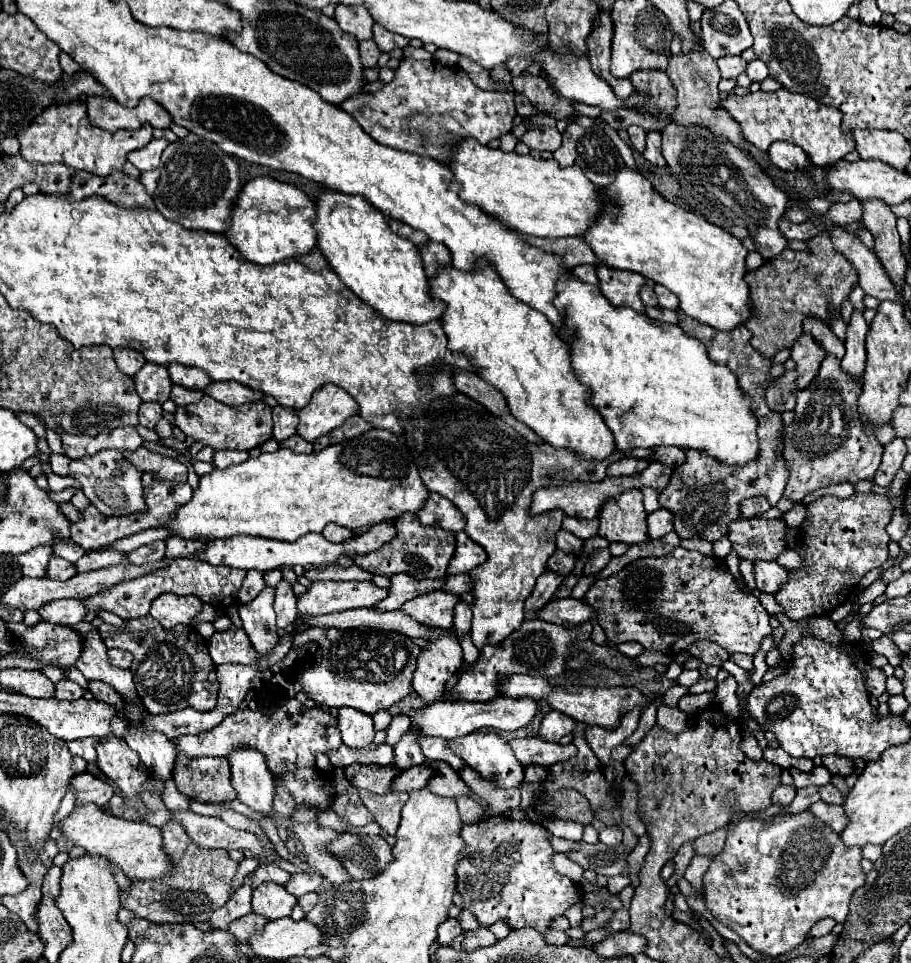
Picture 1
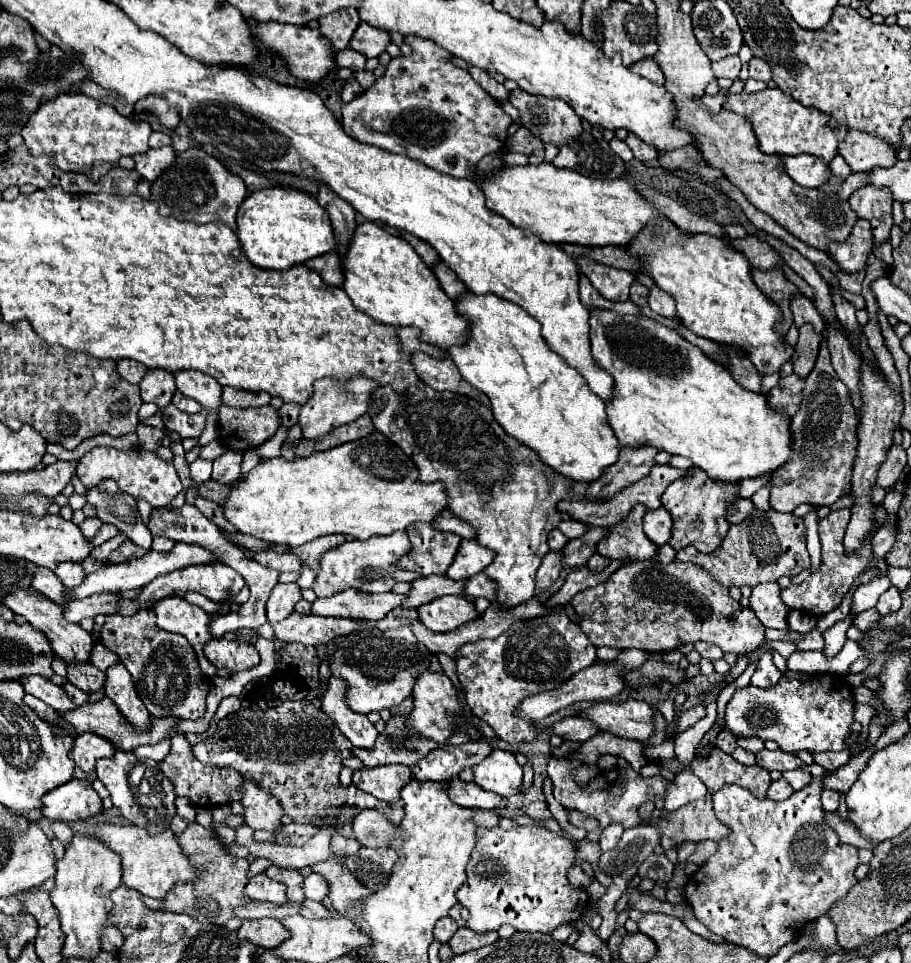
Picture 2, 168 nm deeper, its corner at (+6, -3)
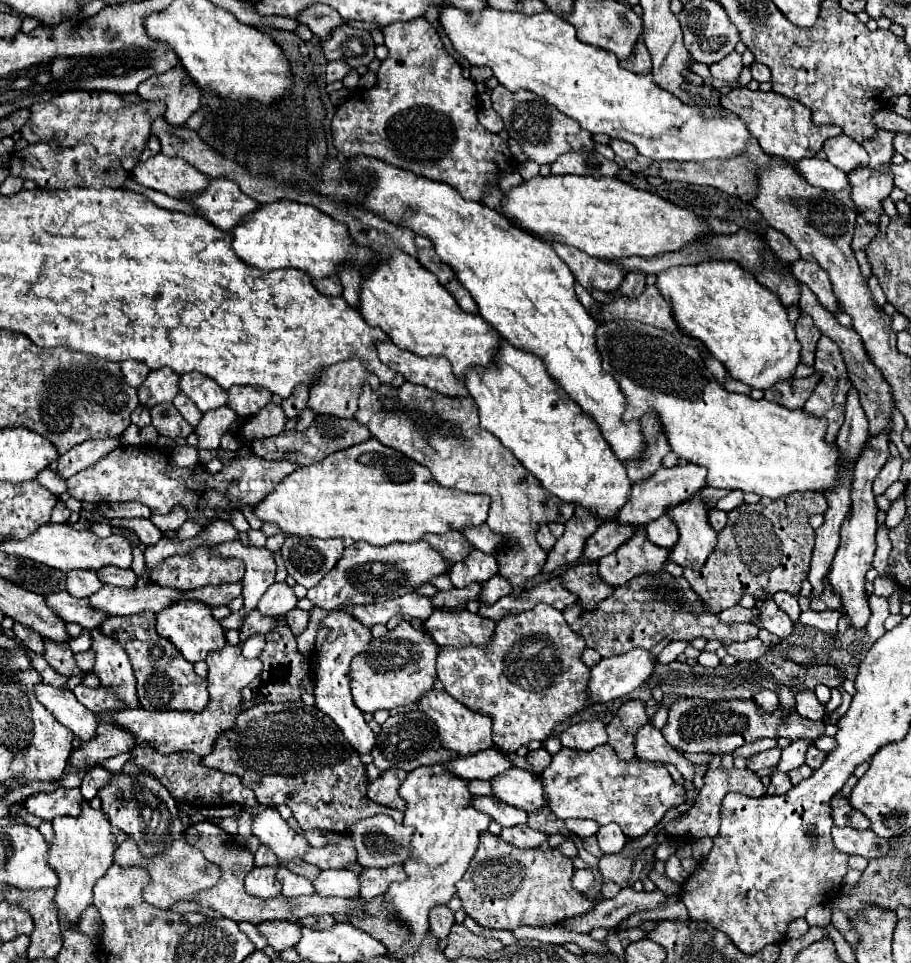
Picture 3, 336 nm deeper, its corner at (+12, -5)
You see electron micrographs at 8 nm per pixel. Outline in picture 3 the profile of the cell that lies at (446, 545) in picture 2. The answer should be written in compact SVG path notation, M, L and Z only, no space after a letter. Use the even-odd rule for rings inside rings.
M450 531L444 535L426 535L426 541L452 563L462 561L474 549L474 545L460 531Z

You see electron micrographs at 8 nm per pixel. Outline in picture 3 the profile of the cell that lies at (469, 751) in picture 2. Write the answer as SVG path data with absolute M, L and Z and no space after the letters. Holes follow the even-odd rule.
M492 747L492 749L480 751L472 757L458 757L454 761L448 761L448 763L444 763L444 767L462 779L490 781L490 777L502 775L508 769L512 769L514 765L506 753Z

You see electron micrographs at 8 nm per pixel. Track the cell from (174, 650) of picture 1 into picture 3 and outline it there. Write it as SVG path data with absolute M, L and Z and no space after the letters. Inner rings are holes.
M136 613L132 617L108 617L102 623L102 633L112 637L116 643L120 643L132 663L134 675L136 675L136 689L142 709L150 711L200 711L208 705L208 685L206 679L198 677L194 673L194 665L184 661L180 653L176 653L176 647L172 647L170 641L164 641L156 633L156 615L154 613Z

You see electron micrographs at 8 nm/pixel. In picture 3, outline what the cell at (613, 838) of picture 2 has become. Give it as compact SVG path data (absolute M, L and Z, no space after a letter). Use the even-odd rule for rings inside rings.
M616 823L600 827L596 837L598 837L598 845L604 853L618 853L626 845L626 837L624 837L620 825L616 825Z

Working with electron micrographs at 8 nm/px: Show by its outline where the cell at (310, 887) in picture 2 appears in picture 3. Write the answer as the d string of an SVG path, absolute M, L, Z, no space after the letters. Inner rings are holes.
M350 869L322 871L314 887L322 897L356 897L360 895L360 877Z

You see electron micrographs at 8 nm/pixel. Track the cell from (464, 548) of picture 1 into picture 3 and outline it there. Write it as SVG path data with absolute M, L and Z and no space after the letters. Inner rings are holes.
M474 549L464 561L454 563L454 567L450 571L450 579L452 579L454 587L466 587L472 581L484 583L490 577L494 577L496 573L498 573L496 557Z

